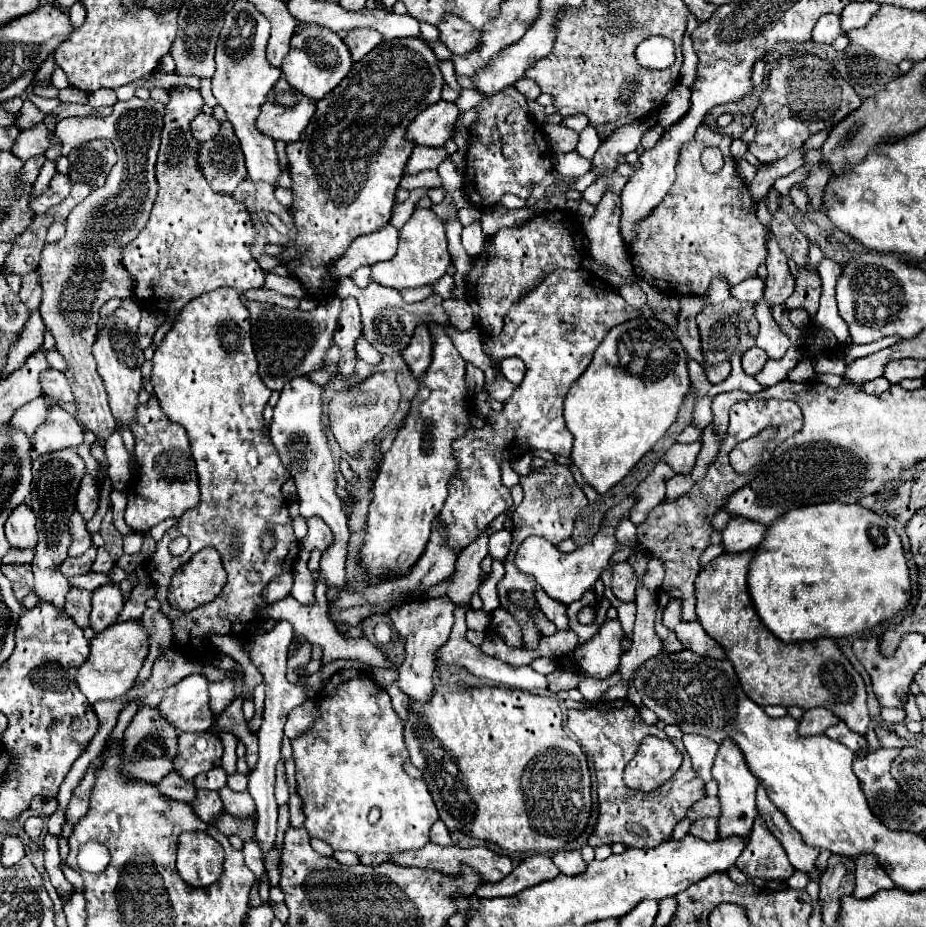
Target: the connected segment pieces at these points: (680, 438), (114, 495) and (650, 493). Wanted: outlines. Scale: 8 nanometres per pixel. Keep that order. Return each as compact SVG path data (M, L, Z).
M693 425L686 427L675 439L678 443L691 443L702 435L702 430Z
M113 489L111 495L109 495L109 499L111 499L111 511L113 511L113 523L115 523L115 527L123 535L131 535L133 531L131 531L131 527L123 519L123 511L125 511L125 506L127 505L127 494L123 493L123 491L115 491Z
M661 459L655 469L637 485L633 495L637 497L629 519L639 525L647 519L647 513L655 508L665 497L666 484L675 475L675 471Z

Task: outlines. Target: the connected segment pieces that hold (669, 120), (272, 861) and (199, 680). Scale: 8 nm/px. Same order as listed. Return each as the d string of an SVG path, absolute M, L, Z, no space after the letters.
M675 85L669 91L669 95L665 95L665 103L661 105L659 117L657 117L657 123L663 129L677 123L677 119L681 119L685 111L689 111L689 95L691 95L691 89L681 87L681 85Z
M273 849L271 851L271 855L267 855L267 863L265 863L265 867L269 869L269 875L271 875L271 885L277 885L279 883L279 871L277 871L277 855L279 855L279 851L277 849Z
M193 673L169 687L157 709L165 719L169 719L171 725L175 725L177 731L209 731L213 725L213 713L209 709L207 689L209 679Z

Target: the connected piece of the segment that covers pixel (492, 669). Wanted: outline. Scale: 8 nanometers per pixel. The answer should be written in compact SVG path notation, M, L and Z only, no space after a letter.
M457 605L457 611L459 611L459 621L453 623L453 631L451 631L451 635L449 635L449 641L441 647L441 651L439 651L439 655L437 655L439 663L459 663L459 665L467 667L473 675L477 675L477 677L481 677L481 679L489 679L493 685L507 687L507 689L519 689L519 687L521 687L521 691L547 689L547 677L545 677L545 675L533 671L531 667L519 667L519 669L517 669L517 667L511 667L511 665L507 665L507 663L503 663L503 661L495 659L495 657L485 655L479 647L471 645L471 643L467 641L467 637L465 637L465 633L467 633L467 625L465 625L467 605Z

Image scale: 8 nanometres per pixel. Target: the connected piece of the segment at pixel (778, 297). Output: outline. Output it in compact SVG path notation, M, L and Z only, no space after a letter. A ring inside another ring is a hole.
M773 233L767 239L767 249L769 249L769 257L767 257L767 271L769 271L769 275L765 279L763 299L767 301L769 309L773 309L775 305L783 305L787 301L787 297L793 295L795 279L791 275L787 257L779 249L777 239L775 239Z

